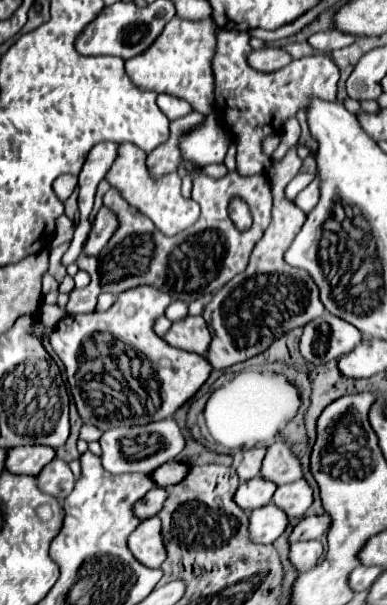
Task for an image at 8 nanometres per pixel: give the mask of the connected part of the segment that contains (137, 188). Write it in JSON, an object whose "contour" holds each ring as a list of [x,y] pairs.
{"contour":[[[120,143],[118,145],[118,157],[112,163],[110,171],[106,173],[106,181],[112,187],[116,187],[132,207],[136,207],[140,213],[150,217],[152,223],[164,235],[178,235],[178,231],[184,231],[186,227],[194,225],[194,221],[200,217],[198,203],[182,197],[178,173],[168,173],[168,175],[154,179],[152,175],[148,175],[146,153],[138,151],[138,147],[134,147],[132,143]]]}

